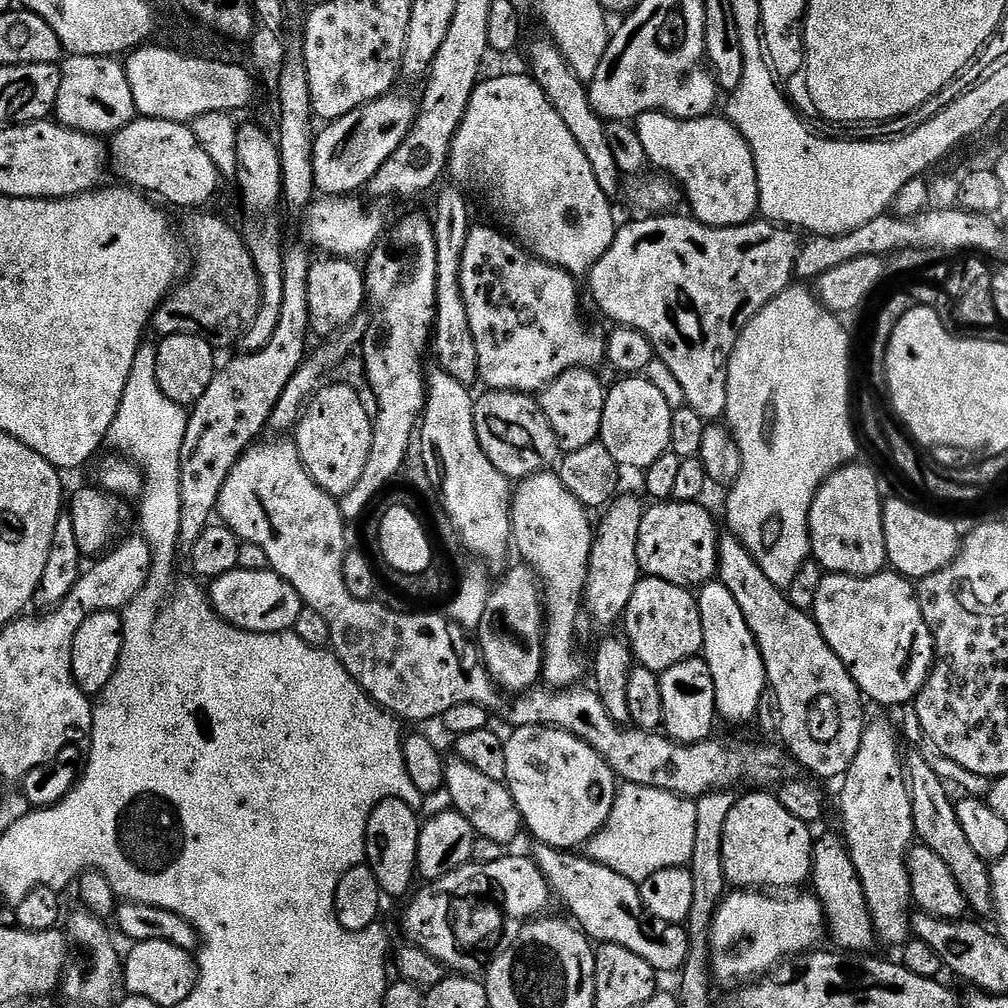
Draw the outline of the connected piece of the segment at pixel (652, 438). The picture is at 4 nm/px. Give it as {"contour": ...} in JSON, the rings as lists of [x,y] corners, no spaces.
{"contour":[[[640,374],[620,378],[616,385],[607,389],[608,397],[602,412],[602,430],[599,443],[614,454],[621,469],[646,470],[658,462],[672,447],[672,413],[670,402],[648,379]]]}

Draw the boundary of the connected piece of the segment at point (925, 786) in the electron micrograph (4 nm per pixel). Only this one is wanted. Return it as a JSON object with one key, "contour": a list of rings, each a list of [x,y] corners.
{"contour":[[[908,756],[906,760],[906,775],[908,786],[912,790],[912,805],[914,806],[914,822],[917,837],[927,847],[932,849],[950,870],[964,890],[969,907],[975,912],[989,912],[994,908],[992,897],[992,873],[989,865],[970,846],[966,838],[966,830],[962,830],[962,822],[958,822],[956,804],[948,797],[948,788],[940,781],[940,776],[928,765],[924,756]]]}

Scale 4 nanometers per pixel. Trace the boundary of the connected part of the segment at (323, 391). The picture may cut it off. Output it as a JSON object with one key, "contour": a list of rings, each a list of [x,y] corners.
{"contour":[[[348,384],[321,387],[311,397],[308,406],[308,413],[297,426],[294,437],[304,469],[326,494],[337,498],[350,494],[350,490],[358,486],[358,478],[362,478],[366,462],[372,453],[373,417],[370,412],[368,416],[367,406]]]}

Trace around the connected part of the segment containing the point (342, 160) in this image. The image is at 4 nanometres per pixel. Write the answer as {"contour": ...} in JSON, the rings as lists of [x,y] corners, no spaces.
{"contour":[[[389,94],[365,104],[359,112],[327,125],[312,145],[312,177],[325,197],[356,194],[359,188],[375,181],[384,164],[393,159],[417,127],[418,104],[408,96]]]}

